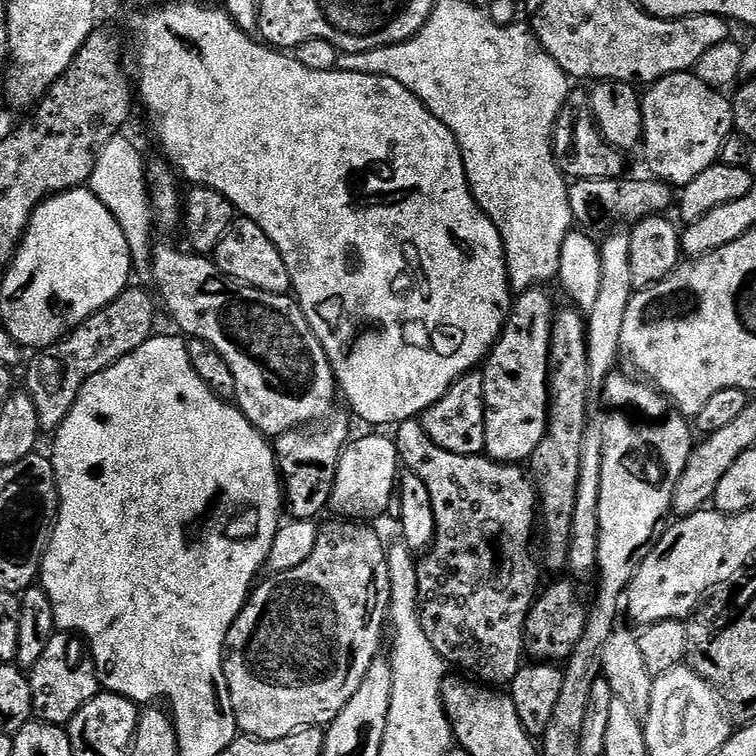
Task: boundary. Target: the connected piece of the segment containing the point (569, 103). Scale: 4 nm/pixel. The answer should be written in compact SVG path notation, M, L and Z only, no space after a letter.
M576 86L571 89L564 103L564 109L558 114L556 128L552 132L552 149L556 155L556 164L564 171L565 177L577 180L620 180L625 175L625 153L610 146L600 133L592 113L592 97L589 89Z

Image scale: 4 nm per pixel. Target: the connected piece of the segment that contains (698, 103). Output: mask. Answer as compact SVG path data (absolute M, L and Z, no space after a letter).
M695 71L662 78L643 93L642 153L653 177L673 186L694 182L702 170L721 159L724 144L734 132L732 101L721 89L706 86Z

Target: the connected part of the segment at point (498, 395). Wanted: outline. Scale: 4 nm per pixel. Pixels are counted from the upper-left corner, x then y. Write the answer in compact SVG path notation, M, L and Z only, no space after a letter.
M543 287L515 297L503 334L482 368L485 398L485 446L488 459L497 464L523 465L531 461L548 429L550 389L548 355L552 349L554 307Z

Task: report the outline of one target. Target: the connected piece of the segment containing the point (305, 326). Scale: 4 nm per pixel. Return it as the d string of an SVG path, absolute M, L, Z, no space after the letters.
M168 244L155 245L150 273L151 279L156 279L155 291L158 296L160 291L159 299L162 304L164 299L169 314L176 319L177 326L181 328L179 331L185 337L214 346L214 350L226 358L226 363L234 374L235 403L242 415L265 438L294 432L331 417L334 412L332 403L338 400L336 375L332 373L324 347L318 342L310 322L306 322L295 299L291 295L275 296L257 288L245 288L243 284L237 284L222 274L207 255L183 251L179 252Z

